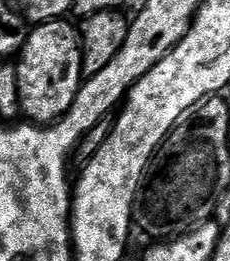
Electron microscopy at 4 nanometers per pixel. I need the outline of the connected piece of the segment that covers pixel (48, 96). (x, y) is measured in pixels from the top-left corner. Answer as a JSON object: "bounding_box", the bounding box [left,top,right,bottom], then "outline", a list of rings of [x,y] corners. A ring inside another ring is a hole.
{"bounding_box":[17,21,83,125],"outline":[[[67,21],[40,23],[28,34],[23,43],[23,49],[17,56],[17,85],[19,86],[19,110],[24,116],[28,115],[30,122],[35,125],[51,125],[63,118],[73,105],[81,86],[83,74],[83,52],[79,45],[76,28],[70,27]]]}

